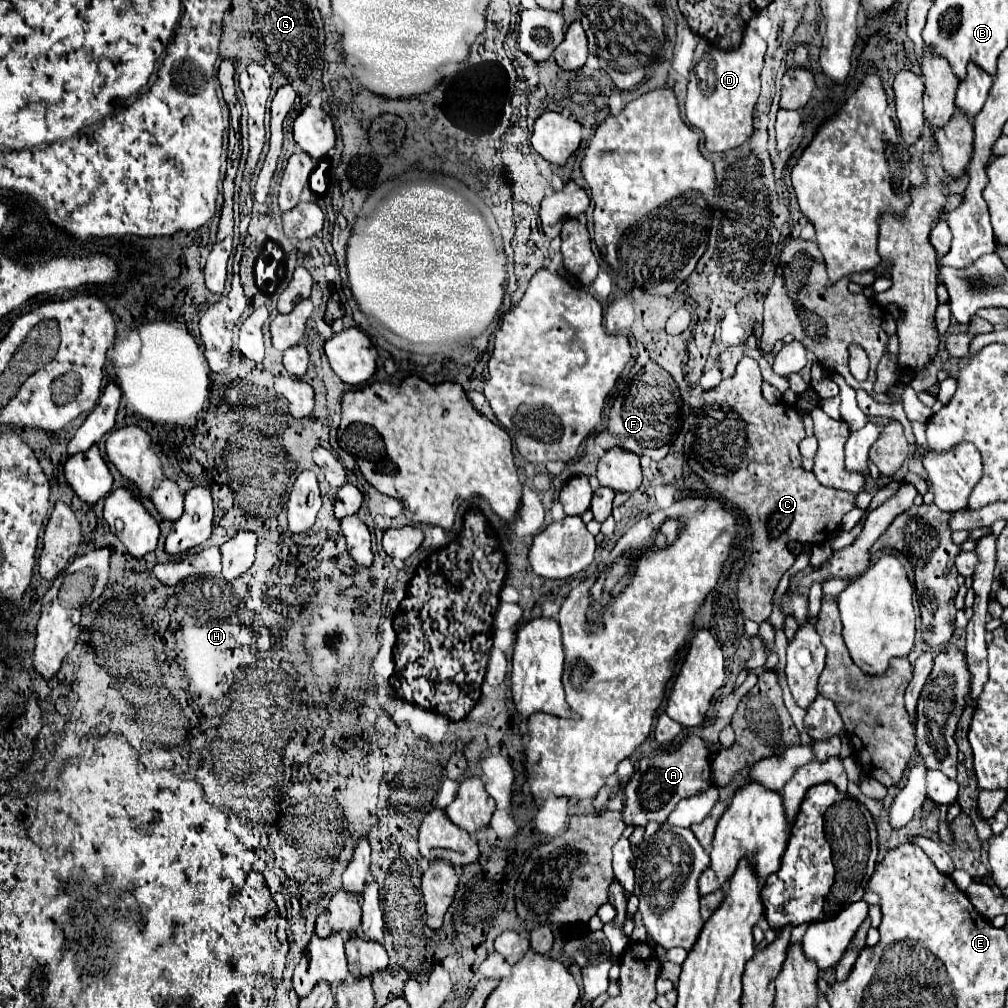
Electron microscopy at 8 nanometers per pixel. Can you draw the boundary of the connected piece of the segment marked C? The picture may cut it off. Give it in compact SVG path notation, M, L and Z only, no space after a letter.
M747 356L741 358L739 364L737 364L735 374L733 374L731 378L721 380L719 386L715 386L715 388L709 390L709 392L703 392L703 394L699 396L699 400L697 400L697 404L695 404L695 408L693 408L693 418L695 418L695 420L693 420L693 426L689 428L689 432L687 432L687 436L685 436L685 446L683 446L685 462L687 462L689 468L705 482L705 486L707 486L713 494L725 496L725 500L731 500L731 502L733 502L737 508L741 508L741 510L747 514L747 518L749 518L749 524L751 524L751 530L753 530L753 550L751 550L751 554L749 554L749 560L747 560L745 568L743 568L741 574L739 574L739 582L737 582L737 600L739 600L739 606L741 606L743 616L749 618L749 620L755 620L757 624L769 618L773 594L775 594L775 590L777 590L777 586L779 586L779 580L781 580L781 576L783 576L783 574L793 566L793 562L795 562L795 556L793 556L791 550L787 548L789 542L813 542L813 544L821 544L821 542L825 542L833 532L839 530L843 516L845 516L849 510L857 508L857 504L855 504L857 494L847 494L845 490L827 488L827 486L823 486L823 484L813 476L813 472L805 472L805 470L803 470L803 466L801 466L801 454L799 454L799 442L805 438L803 420L801 420L801 418L789 418L787 406L785 406L785 404L769 404L769 402L761 396L761 382L763 382L763 378L761 378L759 364L757 364L753 358L747 358Z

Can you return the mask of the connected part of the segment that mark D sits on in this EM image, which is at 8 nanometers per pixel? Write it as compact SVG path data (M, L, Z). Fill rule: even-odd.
M747 30L737 50L719 50L705 38L699 40L689 74L685 116L705 134L705 148L709 152L725 152L741 146L753 132L753 106L759 98L759 74L763 68L767 42Z

